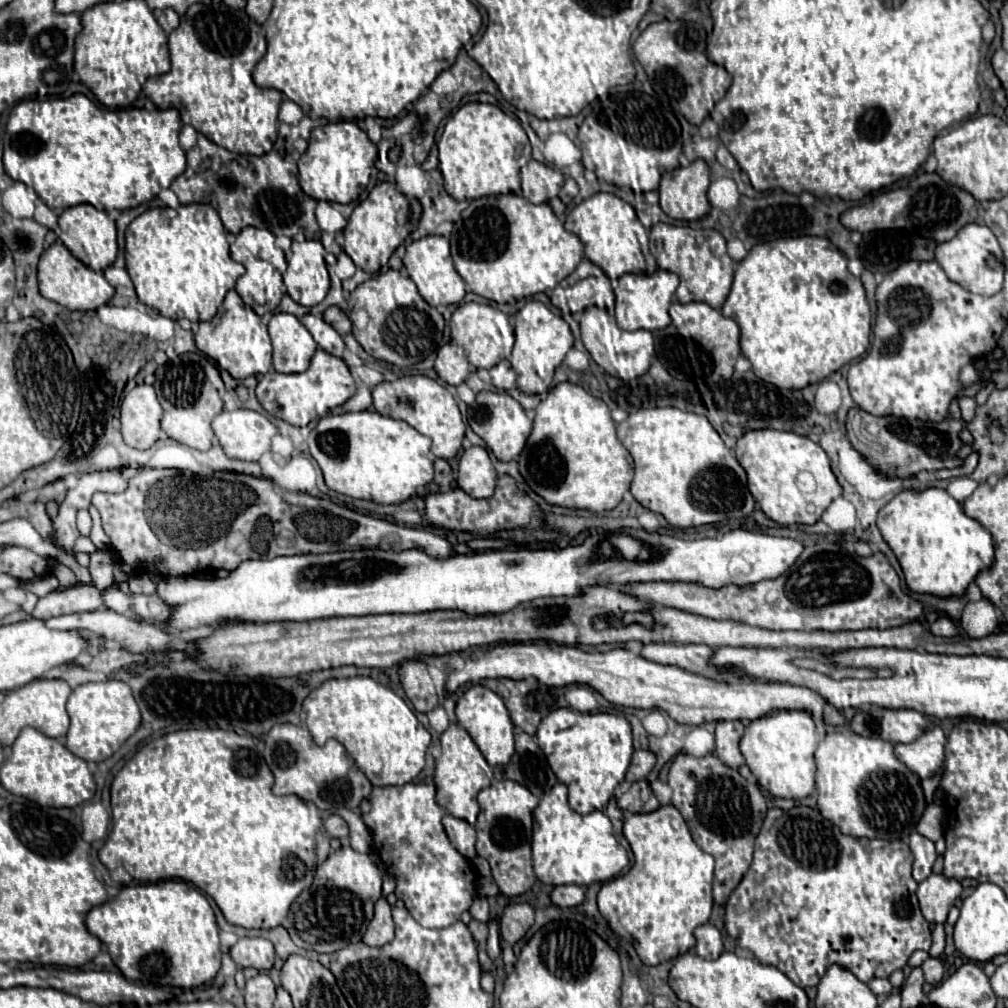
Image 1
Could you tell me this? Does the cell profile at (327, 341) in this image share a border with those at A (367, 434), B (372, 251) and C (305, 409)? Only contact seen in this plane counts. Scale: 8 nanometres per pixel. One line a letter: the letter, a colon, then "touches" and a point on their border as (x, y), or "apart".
A: apart
B: apart
C: touches (329, 353)

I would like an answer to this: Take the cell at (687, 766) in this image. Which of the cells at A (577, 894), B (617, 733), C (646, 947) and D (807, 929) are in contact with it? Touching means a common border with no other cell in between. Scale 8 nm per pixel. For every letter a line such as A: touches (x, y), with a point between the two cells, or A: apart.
A: apart
B: apart
C: touches (699, 847)
D: touches (752, 856)

